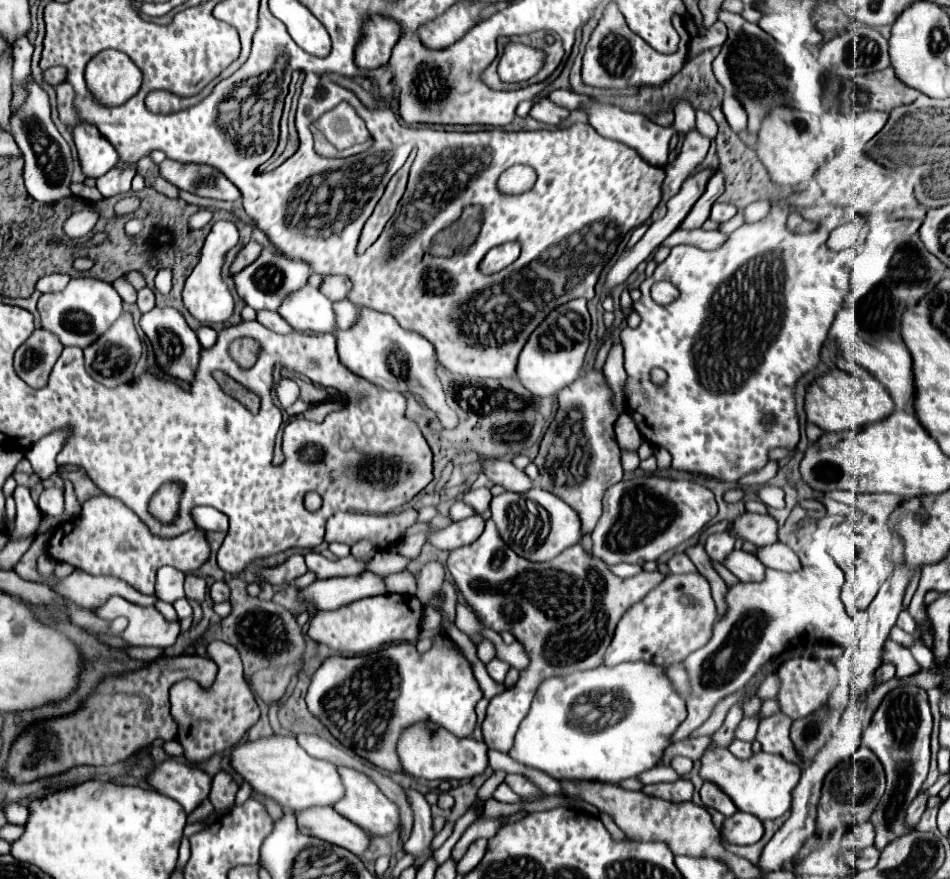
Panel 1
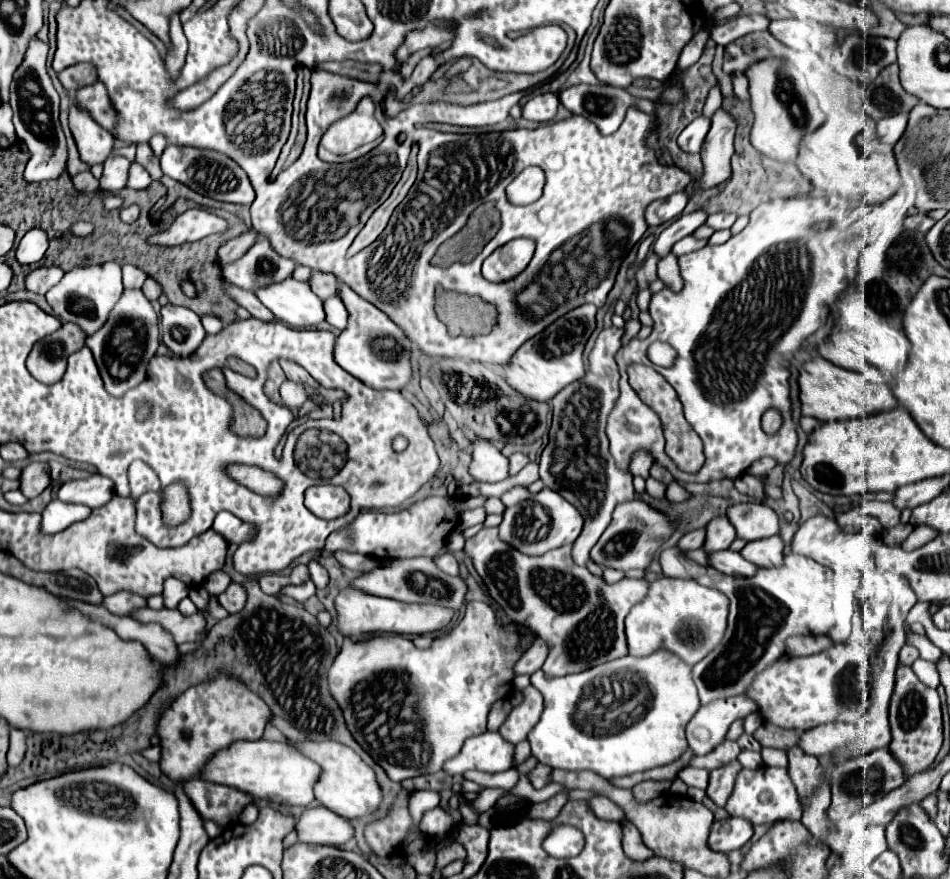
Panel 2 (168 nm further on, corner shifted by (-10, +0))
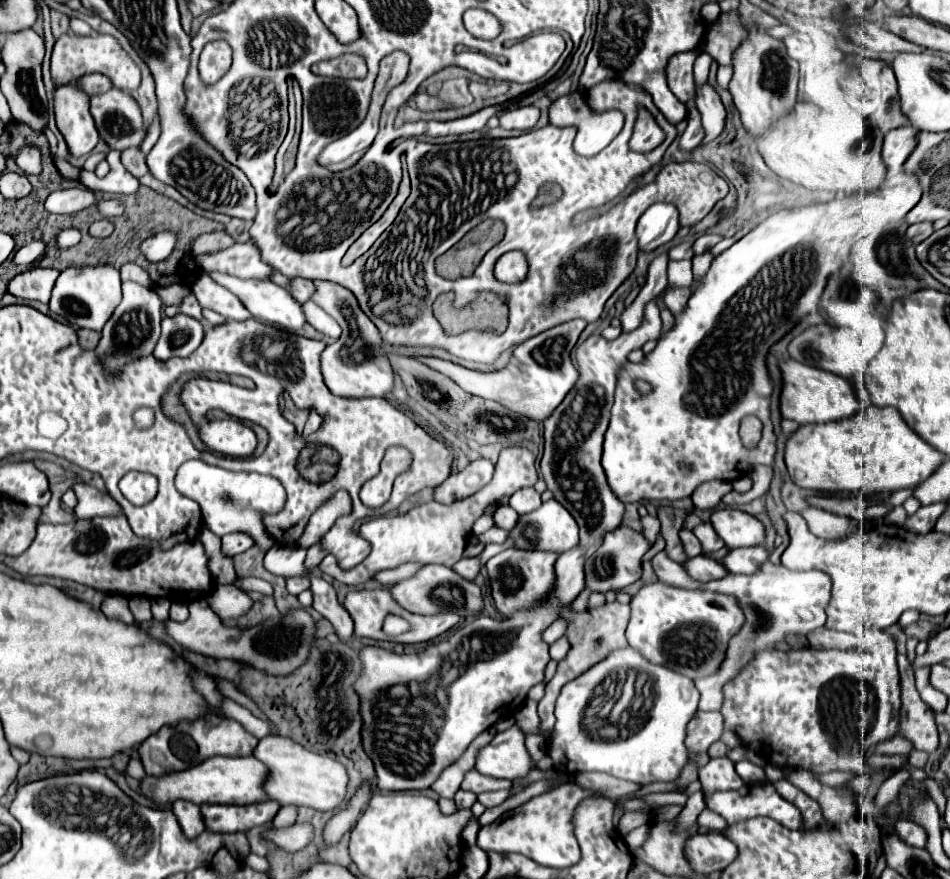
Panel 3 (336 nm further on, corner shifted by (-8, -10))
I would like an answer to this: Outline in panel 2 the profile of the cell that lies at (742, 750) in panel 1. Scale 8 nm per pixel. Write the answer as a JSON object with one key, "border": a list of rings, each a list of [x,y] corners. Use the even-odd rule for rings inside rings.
{"border":[[[740,752],[738,762],[740,762],[744,768],[758,768],[758,766],[762,766],[760,752]]]}

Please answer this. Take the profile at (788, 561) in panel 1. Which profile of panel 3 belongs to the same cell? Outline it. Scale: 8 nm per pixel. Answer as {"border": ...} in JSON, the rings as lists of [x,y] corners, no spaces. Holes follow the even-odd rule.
{"border":[[[742,546],[742,548],[732,548],[720,560],[720,564],[724,564],[724,568],[728,568],[732,574],[752,574],[766,560],[768,560],[768,550],[764,546]]]}

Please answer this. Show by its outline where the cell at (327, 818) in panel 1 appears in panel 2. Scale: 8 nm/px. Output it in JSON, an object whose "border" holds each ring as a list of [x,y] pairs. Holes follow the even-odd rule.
{"border":[[[326,806],[306,808],[296,822],[296,830],[298,840],[306,844],[344,846],[348,840],[354,838],[352,824]]]}

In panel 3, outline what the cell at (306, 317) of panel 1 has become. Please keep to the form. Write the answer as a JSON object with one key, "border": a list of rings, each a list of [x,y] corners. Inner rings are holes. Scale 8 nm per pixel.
{"border":[[[202,270],[202,274],[208,274],[216,284],[220,284],[226,290],[230,290],[232,294],[236,294],[240,298],[240,302],[246,306],[246,310],[252,314],[252,318],[256,318],[260,322],[276,324],[278,328],[288,330],[288,332],[296,332],[302,324],[306,324],[304,314],[302,314],[302,306],[290,296],[290,292],[286,288],[276,286],[270,280],[254,280],[254,278],[244,280],[244,278],[236,278],[230,274],[216,274],[216,272],[206,272],[206,270]]]}

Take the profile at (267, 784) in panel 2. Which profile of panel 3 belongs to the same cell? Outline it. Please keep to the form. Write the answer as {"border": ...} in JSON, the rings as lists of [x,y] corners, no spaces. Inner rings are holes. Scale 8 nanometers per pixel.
{"border":[[[252,756],[246,758],[208,758],[188,770],[170,772],[166,776],[144,776],[140,780],[140,792],[148,800],[156,804],[172,804],[176,800],[188,800],[192,804],[252,804],[260,800],[268,800],[264,794],[264,782],[268,778],[268,770],[262,762]]]}

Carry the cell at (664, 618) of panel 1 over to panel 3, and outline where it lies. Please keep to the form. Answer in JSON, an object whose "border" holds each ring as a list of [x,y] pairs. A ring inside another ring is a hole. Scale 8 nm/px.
{"border":[[[664,582],[646,584],[638,590],[638,594],[630,600],[632,616],[626,630],[628,644],[636,650],[640,650],[650,662],[656,662],[660,666],[666,666],[674,672],[680,672],[692,680],[698,676],[704,678],[708,674],[714,674],[716,668],[720,668],[720,662],[724,662],[724,654],[728,648],[728,640],[740,630],[744,624],[744,612],[740,610],[740,604],[728,596],[728,594],[716,594],[708,590],[688,590],[688,588],[676,588]]]}

